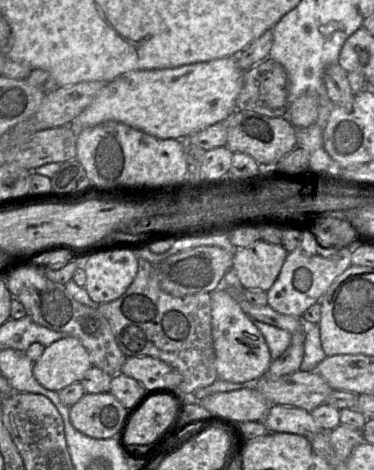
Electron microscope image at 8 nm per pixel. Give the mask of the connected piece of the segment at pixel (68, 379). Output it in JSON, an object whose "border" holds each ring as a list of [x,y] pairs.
{"border":[[[65,336],[49,346],[33,363],[33,376],[44,388],[59,392],[80,382],[92,367],[89,353],[81,341]]]}

